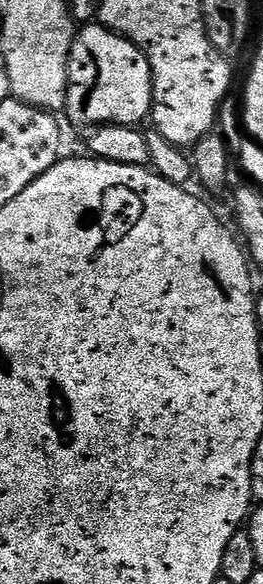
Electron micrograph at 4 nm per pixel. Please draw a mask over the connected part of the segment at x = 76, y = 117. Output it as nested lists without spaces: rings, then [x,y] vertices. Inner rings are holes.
[[[87,24],[76,33],[75,42],[71,45],[71,55],[69,56],[69,64],[67,65],[67,104],[65,107],[65,115],[75,126],[85,126],[84,128],[92,128],[105,125],[121,125],[129,127],[138,127],[141,123],[147,122],[151,116],[151,106],[155,103],[155,85],[153,84],[153,76],[151,75],[151,65],[149,60],[144,56],[143,51],[138,46],[134,46],[128,38],[123,38],[119,34],[113,33],[109,28],[98,24]]]

